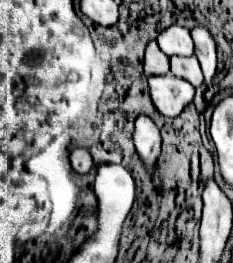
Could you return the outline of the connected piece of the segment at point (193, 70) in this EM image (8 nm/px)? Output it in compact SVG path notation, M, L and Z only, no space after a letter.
M195 55L191 57L171 57L171 73L187 79L193 87L199 87L203 83L203 73L199 67L199 61Z

